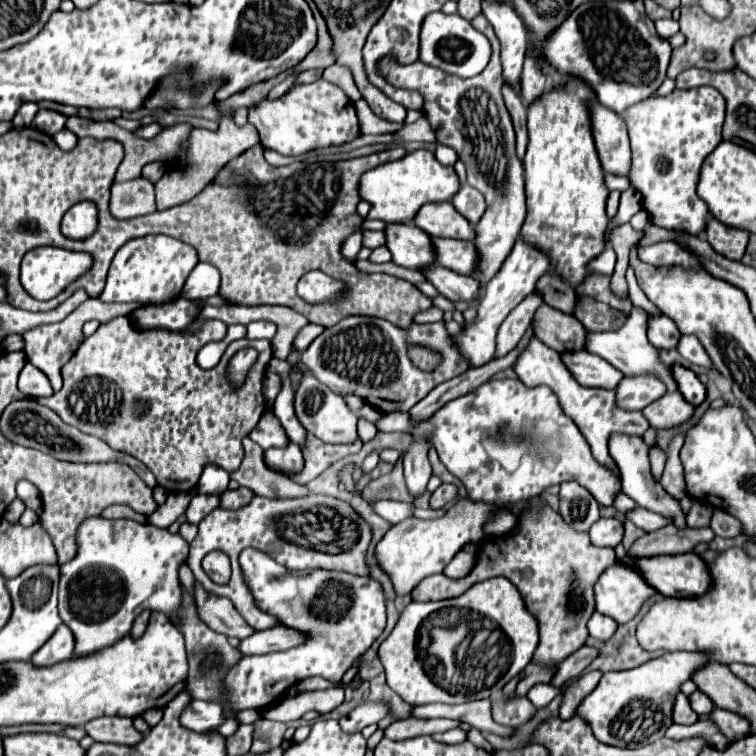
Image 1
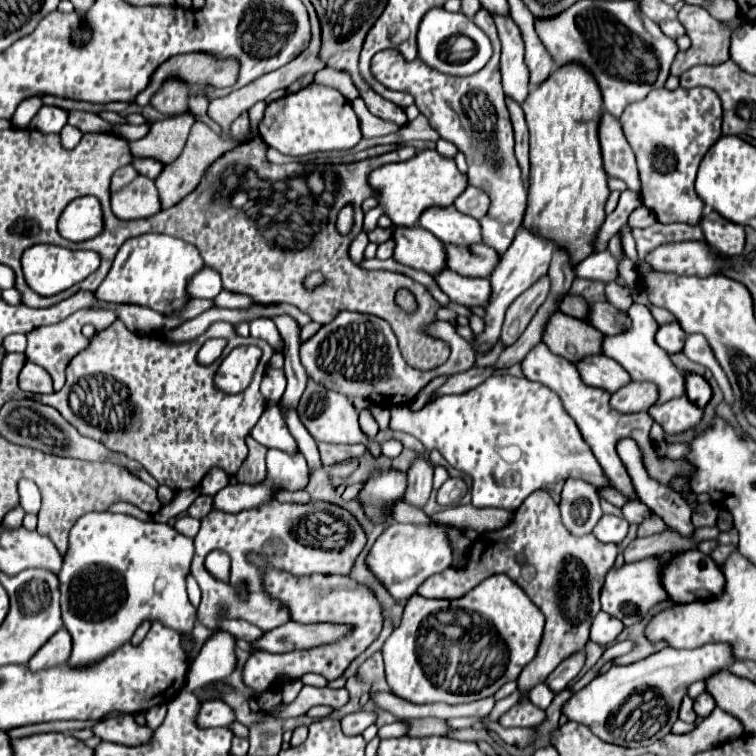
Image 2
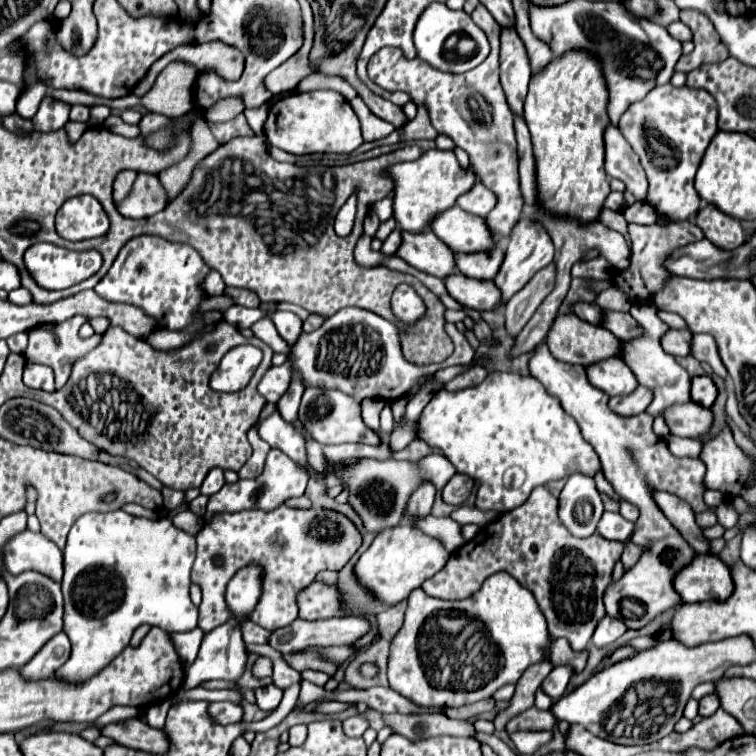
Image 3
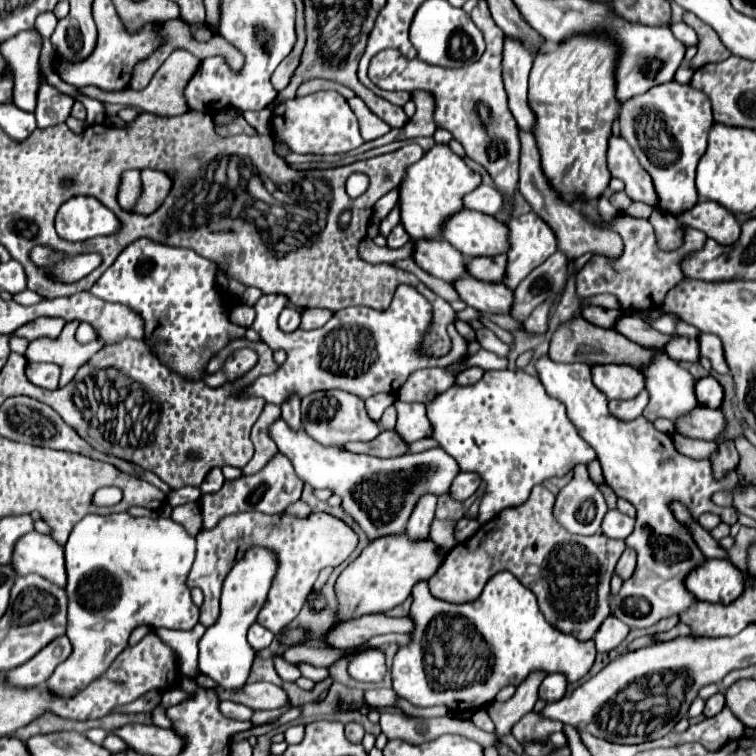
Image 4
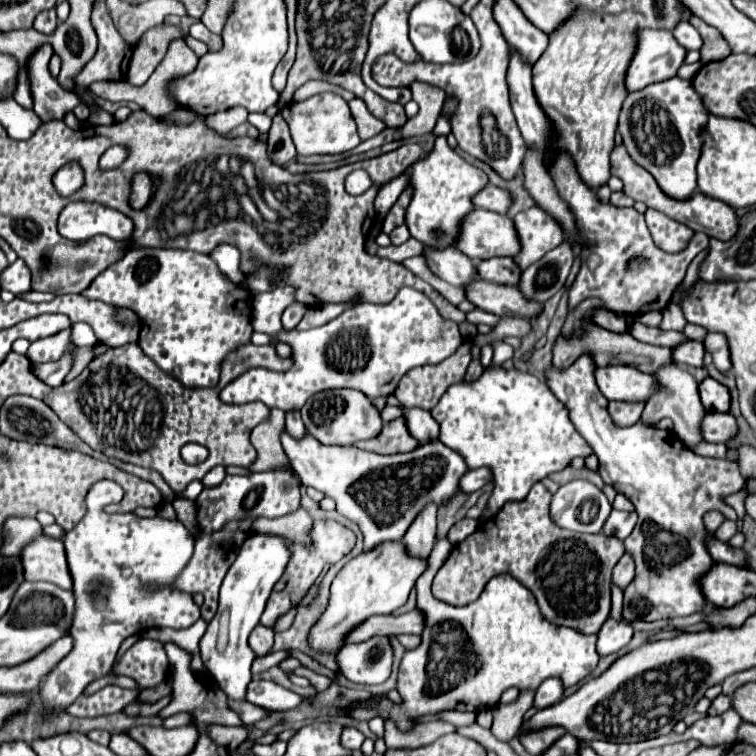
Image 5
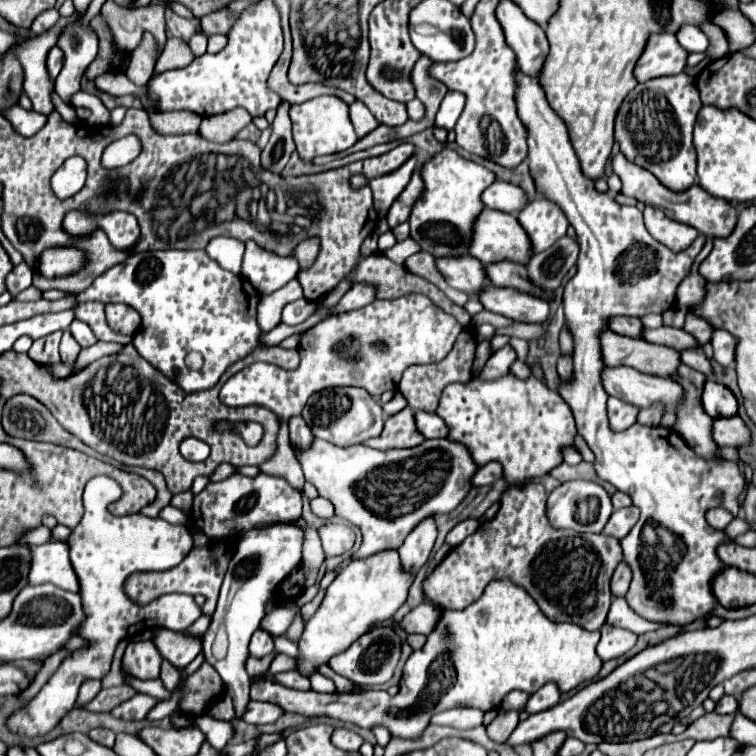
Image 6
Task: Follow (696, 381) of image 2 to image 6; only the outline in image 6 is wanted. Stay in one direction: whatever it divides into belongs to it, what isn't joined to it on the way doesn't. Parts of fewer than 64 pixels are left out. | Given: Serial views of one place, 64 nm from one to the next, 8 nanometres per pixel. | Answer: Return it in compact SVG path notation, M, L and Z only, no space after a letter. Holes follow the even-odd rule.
M708 378L702 392L702 406L708 412L708 416L736 416L738 414L738 400L732 394L730 388L716 382L714 378Z

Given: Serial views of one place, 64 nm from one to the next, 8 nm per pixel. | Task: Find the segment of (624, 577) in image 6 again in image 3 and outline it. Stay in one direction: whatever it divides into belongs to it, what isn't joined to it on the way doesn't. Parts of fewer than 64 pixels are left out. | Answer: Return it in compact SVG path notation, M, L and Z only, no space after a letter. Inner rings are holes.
M628 542L628 544L626 544L626 548L624 548L624 554L622 554L624 570L626 570L626 568L632 568L632 566L638 562L638 558L640 558L640 548L638 548L636 544Z

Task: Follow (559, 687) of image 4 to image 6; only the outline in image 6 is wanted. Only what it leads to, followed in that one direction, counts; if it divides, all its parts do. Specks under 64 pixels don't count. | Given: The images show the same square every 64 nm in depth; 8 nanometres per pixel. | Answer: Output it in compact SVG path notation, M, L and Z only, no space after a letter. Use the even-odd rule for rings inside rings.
M546 684L544 688L540 688L538 692L534 692L526 704L526 712L528 714L538 714L542 710L548 710L552 706L556 706L560 702L560 692L556 688L556 684Z

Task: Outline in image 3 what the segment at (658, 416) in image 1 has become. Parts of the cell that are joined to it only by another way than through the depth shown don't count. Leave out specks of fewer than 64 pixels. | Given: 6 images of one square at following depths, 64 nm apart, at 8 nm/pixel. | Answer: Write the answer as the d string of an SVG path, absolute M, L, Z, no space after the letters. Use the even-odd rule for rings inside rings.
M694 402L668 408L664 418L674 436L702 438L712 430L712 410L700 408L700 404Z

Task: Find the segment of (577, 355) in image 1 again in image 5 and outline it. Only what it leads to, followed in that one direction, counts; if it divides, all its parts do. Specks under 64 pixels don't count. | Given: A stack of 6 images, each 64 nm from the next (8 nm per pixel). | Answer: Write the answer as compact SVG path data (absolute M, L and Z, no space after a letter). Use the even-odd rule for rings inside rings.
M628 366L596 368L596 382L608 400L648 402L650 396L660 392L660 384L652 374Z

